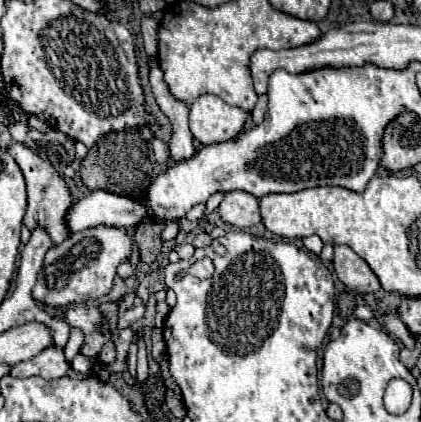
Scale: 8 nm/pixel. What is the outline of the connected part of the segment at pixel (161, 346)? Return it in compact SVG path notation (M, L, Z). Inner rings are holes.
M157 328L155 329L155 333L152 333L152 349L150 354L154 359L158 359L161 355L161 352L164 352L165 349L166 346L162 329Z

